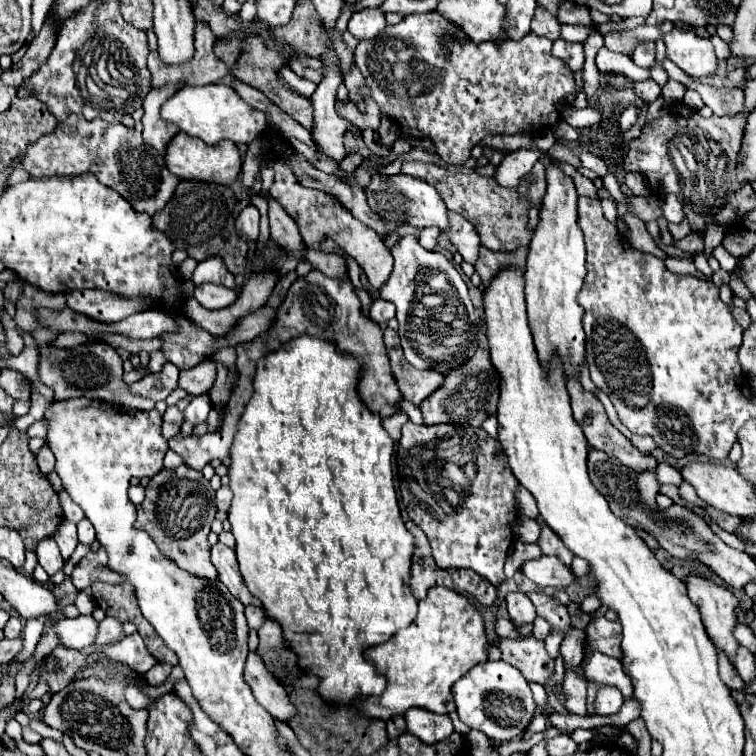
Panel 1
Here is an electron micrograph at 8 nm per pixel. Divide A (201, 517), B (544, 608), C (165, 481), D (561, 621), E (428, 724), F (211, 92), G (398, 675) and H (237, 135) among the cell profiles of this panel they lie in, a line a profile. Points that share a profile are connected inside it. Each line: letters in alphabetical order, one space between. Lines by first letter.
A C
B D
E
F H
G

